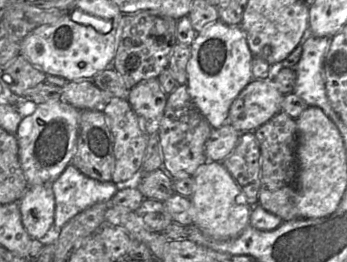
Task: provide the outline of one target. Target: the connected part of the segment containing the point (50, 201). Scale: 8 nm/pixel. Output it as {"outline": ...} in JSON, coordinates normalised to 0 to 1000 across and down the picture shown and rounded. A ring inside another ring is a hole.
{"outline":[[[147,706],[84,710],[55,763],[61,844],[89,908],[121,912],[153,866],[159,752]]]}

